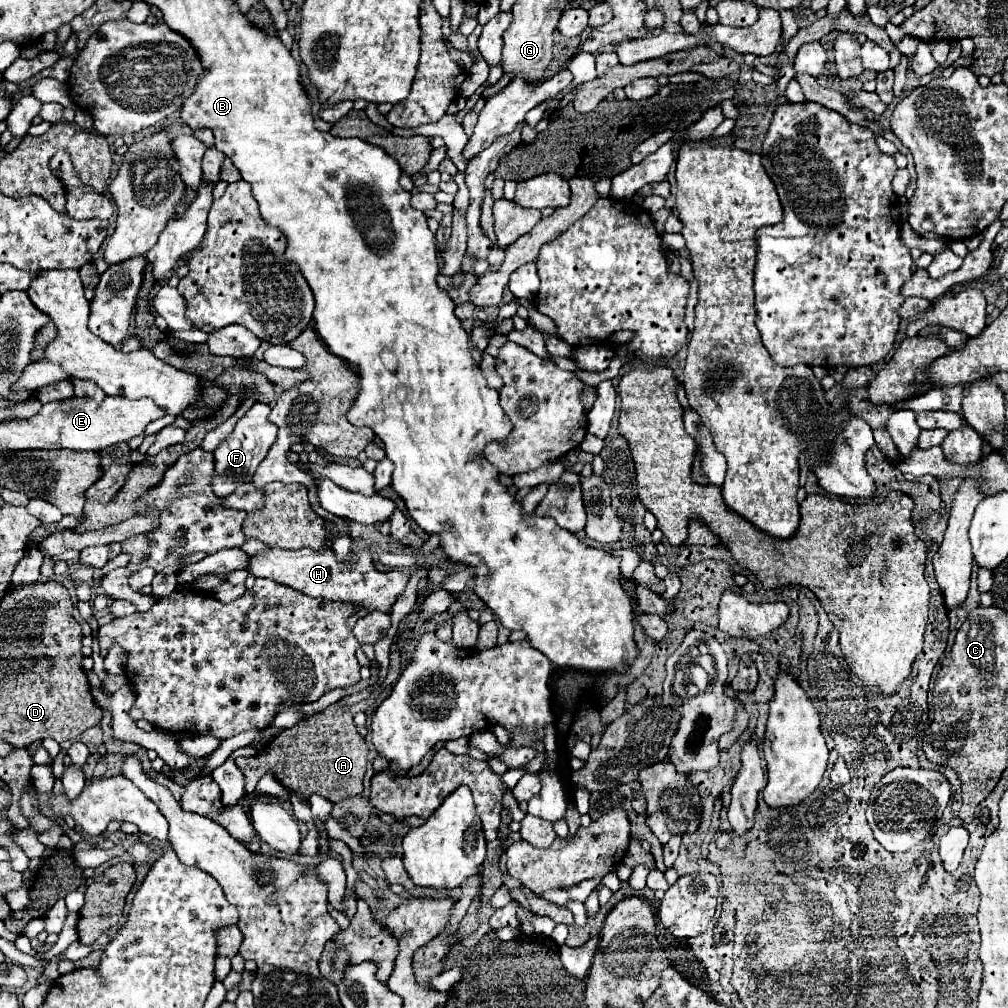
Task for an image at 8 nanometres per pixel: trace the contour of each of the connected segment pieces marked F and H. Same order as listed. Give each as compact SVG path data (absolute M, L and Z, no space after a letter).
M255 404L251 410L237 422L235 430L213 450L215 456L215 472L211 476L211 488L217 498L227 498L229 494L235 492L239 484L251 482L257 466L263 462L267 456L269 448L277 440L277 428L273 422L269 422L269 412L271 408L267 404Z
M363 540L355 542L355 554L353 560L339 564L335 560L335 554L331 548L323 552L315 552L311 548L301 550L279 550L269 548L263 554L249 556L247 572L255 578L269 578L273 582L291 586L297 592L303 592L311 598L327 598L327 600L341 600L341 602L353 602L357 606L365 606L369 610L381 610L391 612L397 596L405 590L409 582L409 572L379 572L375 570L371 562L371 552L365 546Z

